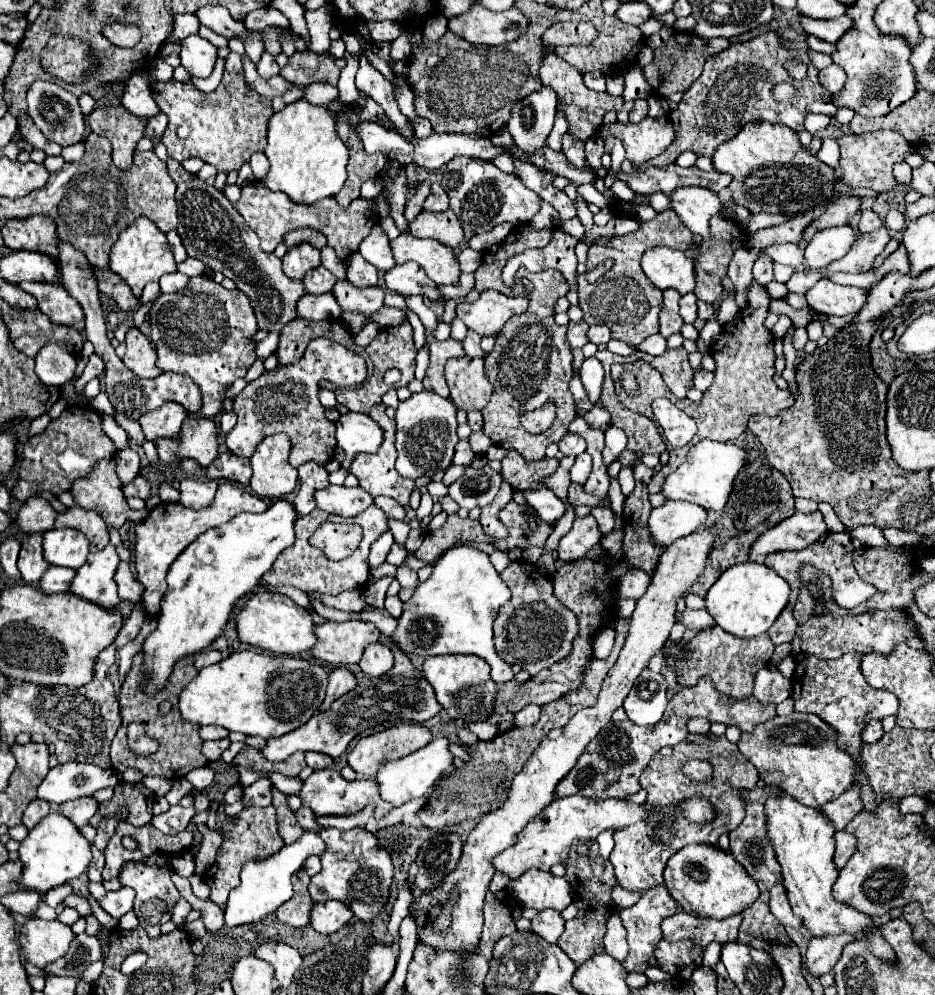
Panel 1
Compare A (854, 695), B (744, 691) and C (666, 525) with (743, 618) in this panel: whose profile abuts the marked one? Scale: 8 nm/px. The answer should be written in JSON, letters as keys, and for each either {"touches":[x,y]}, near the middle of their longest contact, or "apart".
{"A":"apart","B":{"touches":[738,635]},"C":"apart"}

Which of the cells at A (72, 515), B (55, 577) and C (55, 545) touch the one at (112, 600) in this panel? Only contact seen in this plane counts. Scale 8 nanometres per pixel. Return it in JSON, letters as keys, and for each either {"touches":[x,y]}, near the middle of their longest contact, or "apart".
{"A":{"touches":[100,550]},"B":{"touches":[72,580]},"C":{"touches":[84,562]}}

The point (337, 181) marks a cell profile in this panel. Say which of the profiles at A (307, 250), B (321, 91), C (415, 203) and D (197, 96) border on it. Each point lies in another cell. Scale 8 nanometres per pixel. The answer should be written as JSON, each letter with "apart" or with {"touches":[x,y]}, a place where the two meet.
{"A":"apart","B":{"touches":[314,105]},"C":"apart","D":{"touches":[267,131]}}

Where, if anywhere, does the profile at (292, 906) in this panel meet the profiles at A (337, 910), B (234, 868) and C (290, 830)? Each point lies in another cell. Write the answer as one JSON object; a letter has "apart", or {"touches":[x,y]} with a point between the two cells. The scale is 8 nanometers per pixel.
{"A":{"touches":[310,913]},"B":"apart","C":"apart"}

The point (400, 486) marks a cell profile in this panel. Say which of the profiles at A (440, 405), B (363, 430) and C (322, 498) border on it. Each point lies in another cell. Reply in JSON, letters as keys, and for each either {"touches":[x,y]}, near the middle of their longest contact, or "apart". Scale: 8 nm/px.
{"A":{"touches":[397,454]},"B":{"touches":[380,444]},"C":{"touches":[367,491]}}

